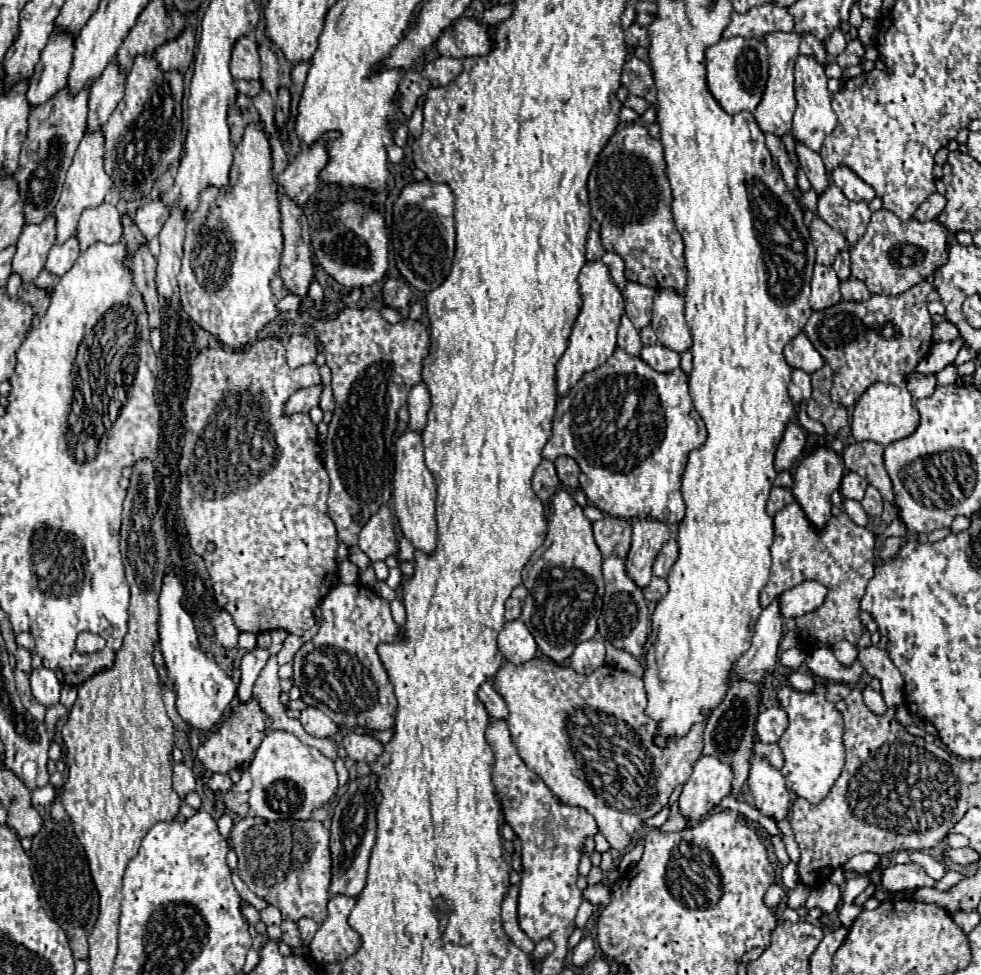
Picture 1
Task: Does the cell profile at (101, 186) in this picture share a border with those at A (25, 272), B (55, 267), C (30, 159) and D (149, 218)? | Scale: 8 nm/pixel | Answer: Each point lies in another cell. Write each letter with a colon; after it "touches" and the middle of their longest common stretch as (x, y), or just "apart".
A: touches (55, 228)
B: touches (65, 240)
C: touches (66, 173)
D: apart

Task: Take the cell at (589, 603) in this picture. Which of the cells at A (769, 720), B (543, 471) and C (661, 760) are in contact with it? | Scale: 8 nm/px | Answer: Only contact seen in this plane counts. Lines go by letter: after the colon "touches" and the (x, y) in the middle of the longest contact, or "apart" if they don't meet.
A: apart
B: touches (552, 497)
C: touches (552, 659)

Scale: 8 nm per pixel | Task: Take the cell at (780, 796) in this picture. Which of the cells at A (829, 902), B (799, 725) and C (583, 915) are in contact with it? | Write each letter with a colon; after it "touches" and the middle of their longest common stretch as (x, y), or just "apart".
A: apart
B: touches (785, 783)
C: apart

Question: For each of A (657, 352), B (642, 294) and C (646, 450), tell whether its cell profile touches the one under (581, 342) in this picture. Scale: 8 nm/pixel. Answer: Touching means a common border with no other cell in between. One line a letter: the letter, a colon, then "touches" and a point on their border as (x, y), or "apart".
A: apart
B: touches (623, 301)
C: touches (586, 373)

